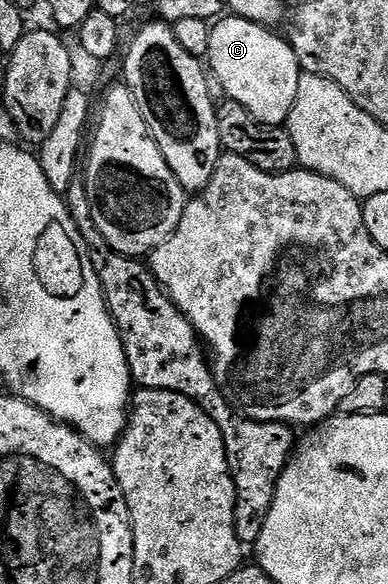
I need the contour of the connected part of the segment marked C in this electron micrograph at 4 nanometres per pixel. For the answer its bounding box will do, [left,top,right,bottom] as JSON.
[207,16,303,127]

